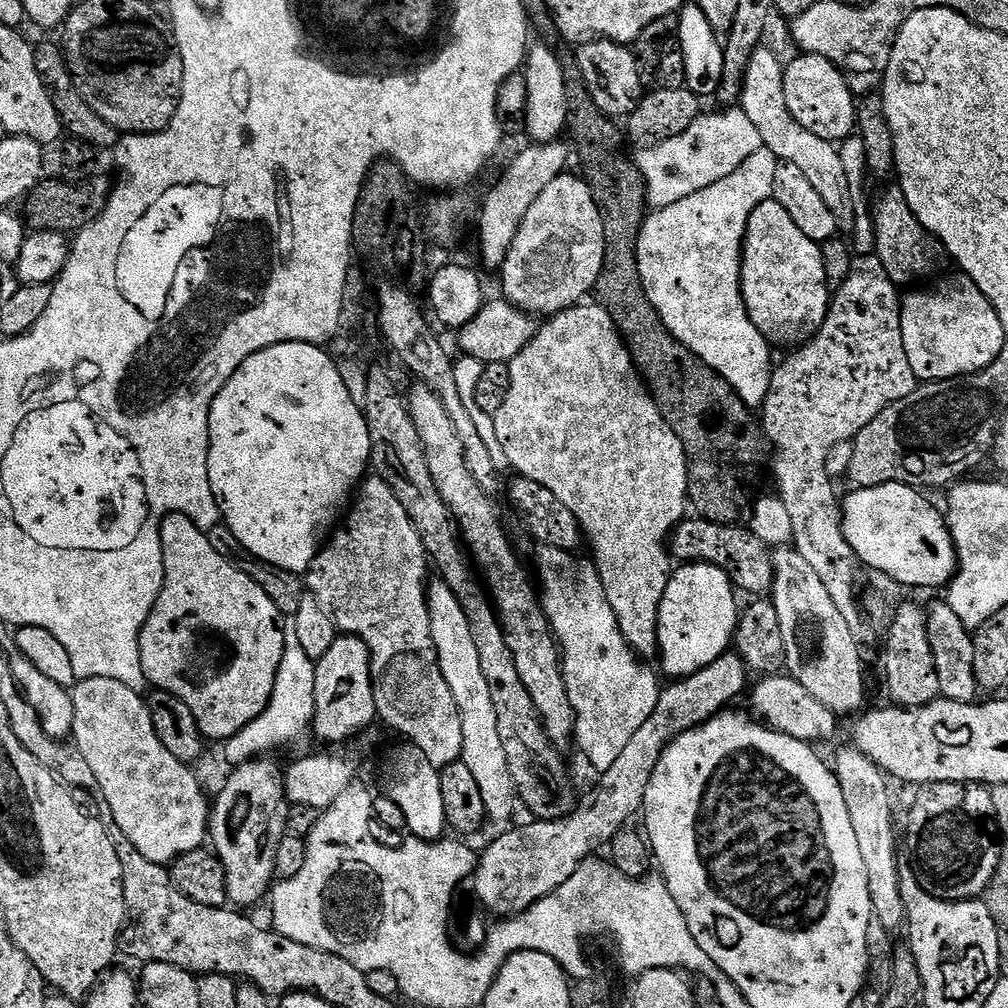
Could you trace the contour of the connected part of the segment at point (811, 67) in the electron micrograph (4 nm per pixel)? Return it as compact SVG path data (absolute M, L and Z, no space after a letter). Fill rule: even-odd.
M800 54L797 57L787 61L784 69L786 106L790 106L790 114L794 114L810 134L818 134L818 138L841 142L851 132L853 135L857 131L858 100L848 84L848 76L837 64L821 56Z

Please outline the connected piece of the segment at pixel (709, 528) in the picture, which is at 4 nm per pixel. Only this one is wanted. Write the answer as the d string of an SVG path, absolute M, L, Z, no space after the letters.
M704 517L682 520L670 537L670 554L675 561L716 565L732 580L737 591L746 592L749 596L771 593L774 578L771 553L769 545L754 535L750 528L710 523Z

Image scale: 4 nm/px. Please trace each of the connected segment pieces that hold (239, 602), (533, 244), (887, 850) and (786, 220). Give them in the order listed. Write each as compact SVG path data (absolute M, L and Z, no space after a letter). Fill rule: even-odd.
M171 512L160 523L160 537L162 538L162 554L164 555L164 585L158 594L155 606L150 610L150 614L142 626L142 634L140 635L142 670L153 689L169 692L170 695L180 699L190 708L194 718L197 719L198 730L204 738L209 741L212 739L223 742L230 739L234 734L238 734L238 730L250 726L250 722L254 722L254 718L258 718L258 714L262 714L262 710L266 710L266 706L272 701L274 680L278 678L278 666L282 662L282 654L284 653L282 617L278 606L274 606L274 602L270 602L270 594L266 594L266 590L262 590L262 586L258 586L258 582L254 582L254 578L247 576L239 566L226 558L222 558L222 554L218 554L218 550L214 550L214 546L210 546L208 533L203 532L196 521L186 514Z
M565 174L554 178L554 182L550 182L542 194L538 194L534 206L530 206L530 211L526 213L526 218L522 218L522 226L518 234L514 234L514 242L498 271L500 284L504 287L503 299L533 318L551 318L567 308L576 307L587 297L584 296L587 292L589 295L595 289L598 274L602 274L606 254L602 214L594 202L594 194L587 179L577 176Z
M855 746L844 748L836 756L834 771L842 786L842 796L846 798L846 808L850 810L850 822L854 825L854 835L858 837L858 847L862 850L862 862L866 862L866 874L870 878L870 898L872 899L872 914L877 925L892 932L895 928L903 929L906 924L902 890L900 889L900 870L902 861L896 857L896 831L894 823L894 807L892 796L888 793L889 777L864 752Z
M774 198L771 200L767 200L766 202L762 202L758 206L758 210L754 210L754 214L750 214L750 222L748 223L746 234L744 235L744 255L740 261L740 293L742 294L742 298L744 299L744 305L746 306L746 310L748 311L750 322L754 322L754 326L758 326L758 330L761 332L761 334L763 334L763 336L765 336L765 338L767 338L769 345L777 346L776 344L781 344L782 347L788 348L784 350L792 350L797 346L803 346L807 344L809 340L817 336L817 334L820 332L821 326L826 322L826 318L828 317L828 305L830 303L830 285L828 279L826 278L826 266L822 266L822 250L820 249L820 244L815 240L806 238L806 234L802 234L802 230L798 230L798 225L794 222L794 218L790 218L790 214L786 214L786 206L782 206Z

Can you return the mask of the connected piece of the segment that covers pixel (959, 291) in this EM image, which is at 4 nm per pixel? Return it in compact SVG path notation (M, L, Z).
M955 275L936 282L941 284L933 283L928 286L933 288L925 292L905 295L900 305L902 342L917 381L953 380L955 376L981 372L1006 346L1006 329L998 318L996 307L970 277Z

